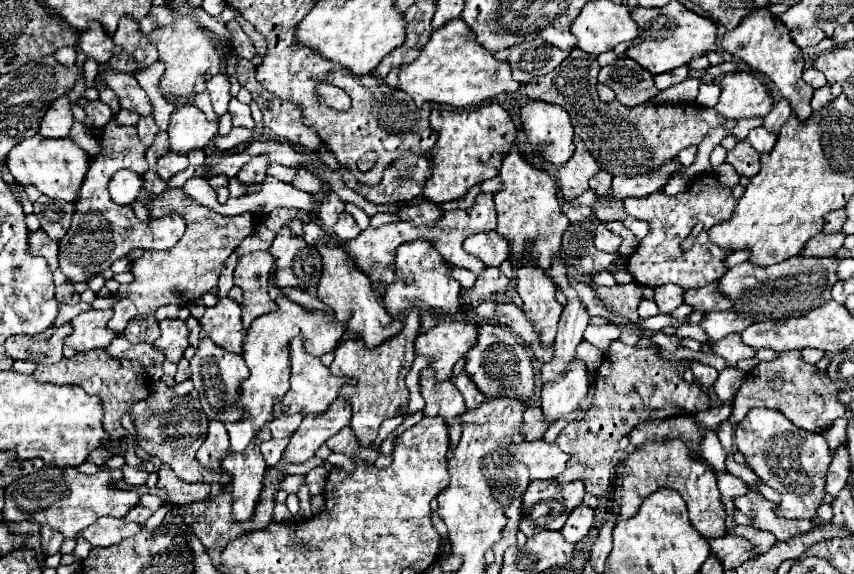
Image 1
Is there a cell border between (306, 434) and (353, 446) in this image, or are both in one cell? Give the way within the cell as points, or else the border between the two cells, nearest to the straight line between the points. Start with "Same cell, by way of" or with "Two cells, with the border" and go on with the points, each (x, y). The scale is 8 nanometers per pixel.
Two cells, with the border (326, 443), (328, 441), (328, 438), (331, 438), (332, 436), (334, 436), (334, 434), (340, 432), (342, 428), (349, 426)

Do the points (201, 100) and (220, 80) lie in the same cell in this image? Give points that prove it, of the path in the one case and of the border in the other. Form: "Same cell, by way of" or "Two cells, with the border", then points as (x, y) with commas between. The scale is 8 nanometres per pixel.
Two cells, with the border (204, 89), (206, 89), (210, 93), (210, 98), (212, 100), (214, 112), (219, 117)

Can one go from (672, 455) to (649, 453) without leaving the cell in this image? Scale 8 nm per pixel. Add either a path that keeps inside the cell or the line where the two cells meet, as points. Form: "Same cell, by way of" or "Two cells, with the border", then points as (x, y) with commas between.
Same cell, by way of (669, 449)

